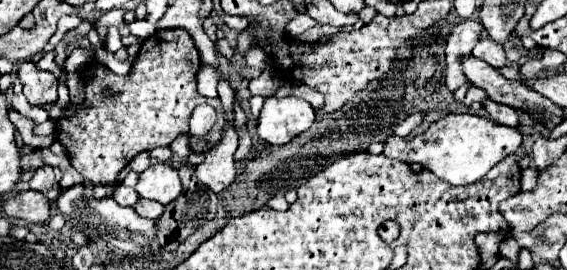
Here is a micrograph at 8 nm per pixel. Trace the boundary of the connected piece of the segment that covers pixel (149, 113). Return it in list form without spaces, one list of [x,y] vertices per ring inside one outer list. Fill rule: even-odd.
[[[170,29],[170,31],[156,31],[154,35],[150,35],[142,47],[140,53],[136,57],[134,69],[126,75],[126,77],[118,77],[112,71],[104,69],[104,67],[96,67],[94,63],[84,67],[84,77],[86,77],[86,101],[82,105],[70,105],[66,109],[66,113],[58,119],[58,139],[60,143],[66,147],[66,153],[70,157],[72,167],[88,181],[92,181],[92,185],[102,185],[106,189],[112,189],[116,183],[116,177],[120,173],[120,169],[124,169],[134,155],[138,155],[140,151],[148,151],[154,147],[166,147],[170,145],[178,135],[188,133],[188,119],[194,111],[194,107],[198,105],[212,105],[218,111],[218,121],[216,125],[208,131],[208,135],[204,137],[190,137],[190,147],[194,153],[208,153],[210,149],[214,149],[224,135],[224,125],[226,125],[226,117],[224,117],[224,107],[220,103],[220,99],[206,99],[202,95],[198,95],[196,91],[196,73],[200,69],[200,55],[198,49],[194,47],[194,41],[190,39],[190,35],[186,35],[186,31],[182,29]],[[110,87],[112,89],[112,97],[104,99],[102,91]]]

